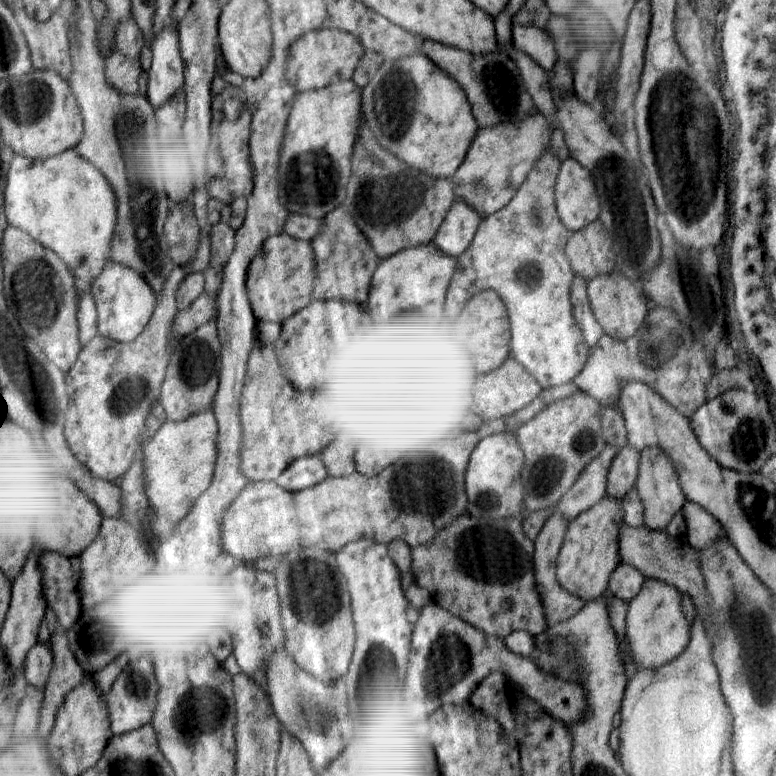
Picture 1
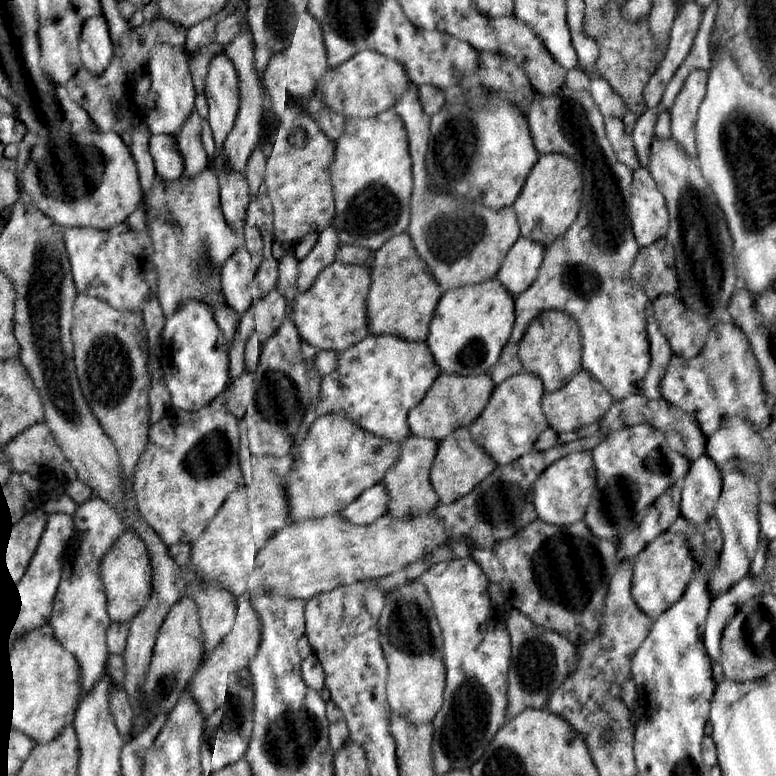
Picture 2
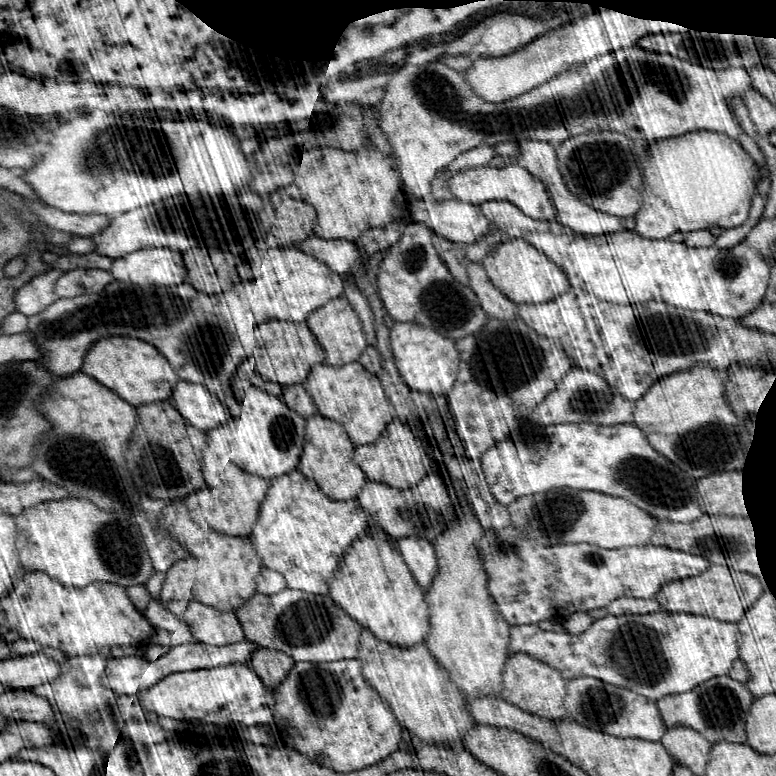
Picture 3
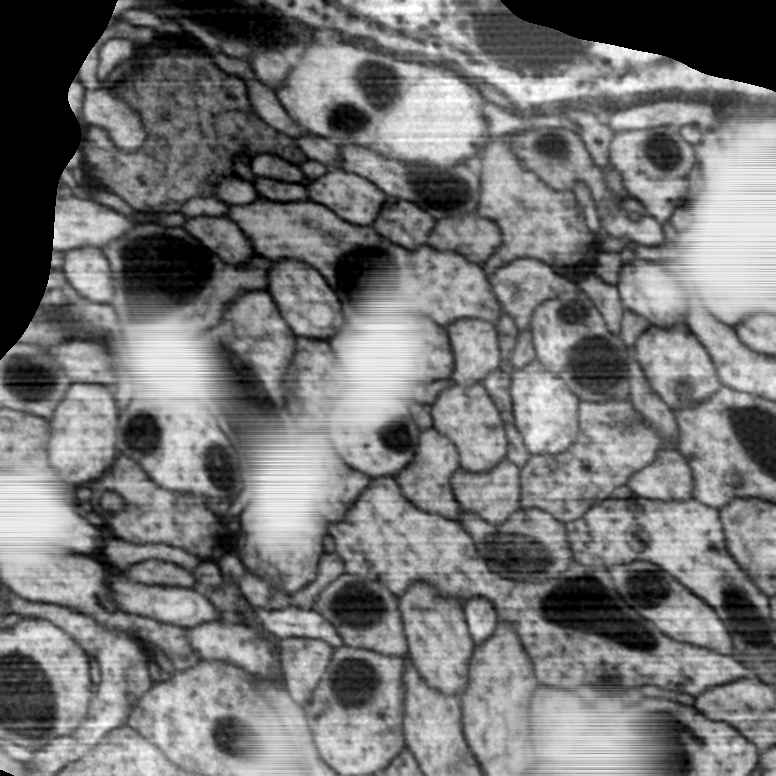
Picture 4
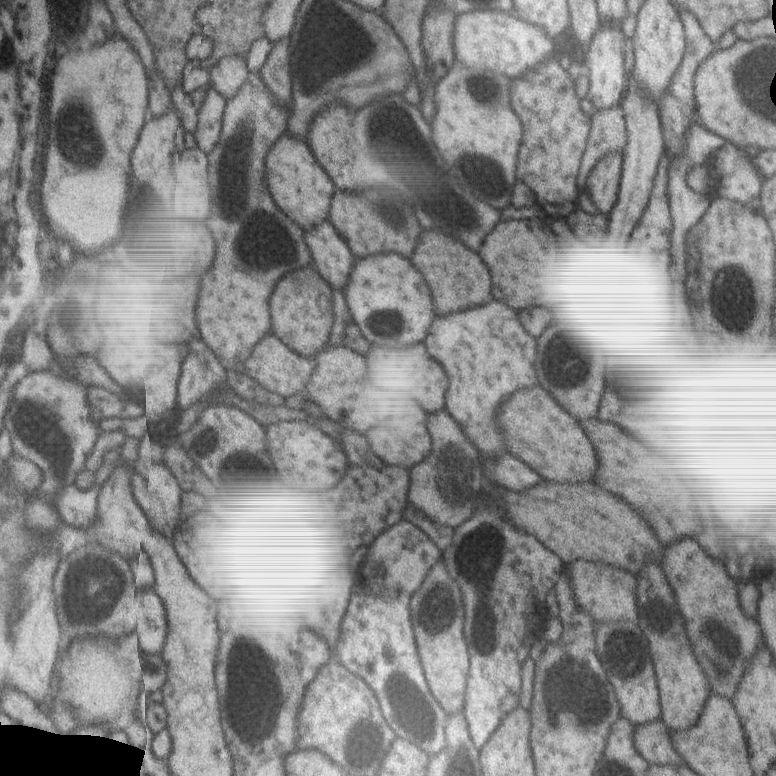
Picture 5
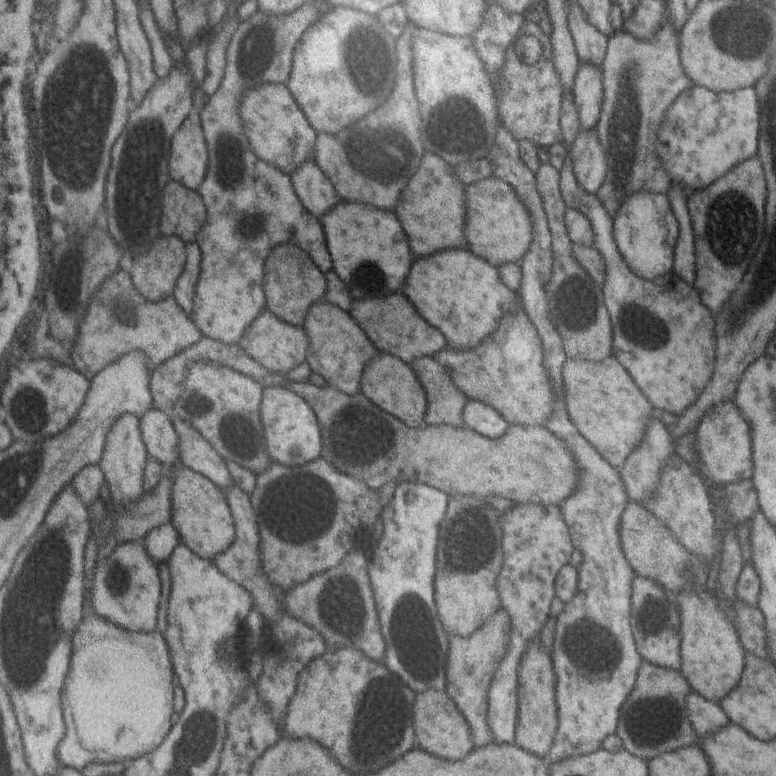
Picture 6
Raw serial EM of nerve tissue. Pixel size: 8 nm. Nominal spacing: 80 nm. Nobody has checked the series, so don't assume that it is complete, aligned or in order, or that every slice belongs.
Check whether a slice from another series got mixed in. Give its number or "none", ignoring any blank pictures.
none

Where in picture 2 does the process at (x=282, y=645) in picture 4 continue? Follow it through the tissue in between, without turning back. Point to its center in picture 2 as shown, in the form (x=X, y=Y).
(x=239, y=394)

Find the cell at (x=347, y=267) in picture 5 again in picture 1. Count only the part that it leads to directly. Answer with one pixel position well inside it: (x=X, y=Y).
(x=459, y=230)

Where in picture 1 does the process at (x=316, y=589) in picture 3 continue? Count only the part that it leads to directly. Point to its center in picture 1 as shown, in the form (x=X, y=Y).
(x=319, y=348)

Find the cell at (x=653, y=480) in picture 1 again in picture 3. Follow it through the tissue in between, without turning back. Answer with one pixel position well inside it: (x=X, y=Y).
(x=473, y=185)

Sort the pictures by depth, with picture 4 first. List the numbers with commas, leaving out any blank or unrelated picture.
4, 5, 3, 2, 6, 1

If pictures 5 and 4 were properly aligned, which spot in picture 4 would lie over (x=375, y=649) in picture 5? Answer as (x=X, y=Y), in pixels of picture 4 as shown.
(x=697, y=546)

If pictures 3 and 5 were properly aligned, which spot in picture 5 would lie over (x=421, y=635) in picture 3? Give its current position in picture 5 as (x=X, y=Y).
(x=572, y=474)

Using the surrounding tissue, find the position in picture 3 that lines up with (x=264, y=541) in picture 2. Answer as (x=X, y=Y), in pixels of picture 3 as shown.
(x=441, y=655)

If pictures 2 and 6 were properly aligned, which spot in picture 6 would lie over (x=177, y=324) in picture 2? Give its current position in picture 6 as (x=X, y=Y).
(x=658, y=192)

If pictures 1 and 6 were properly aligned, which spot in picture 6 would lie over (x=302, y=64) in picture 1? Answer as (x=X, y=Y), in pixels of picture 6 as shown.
(x=457, y=8)

